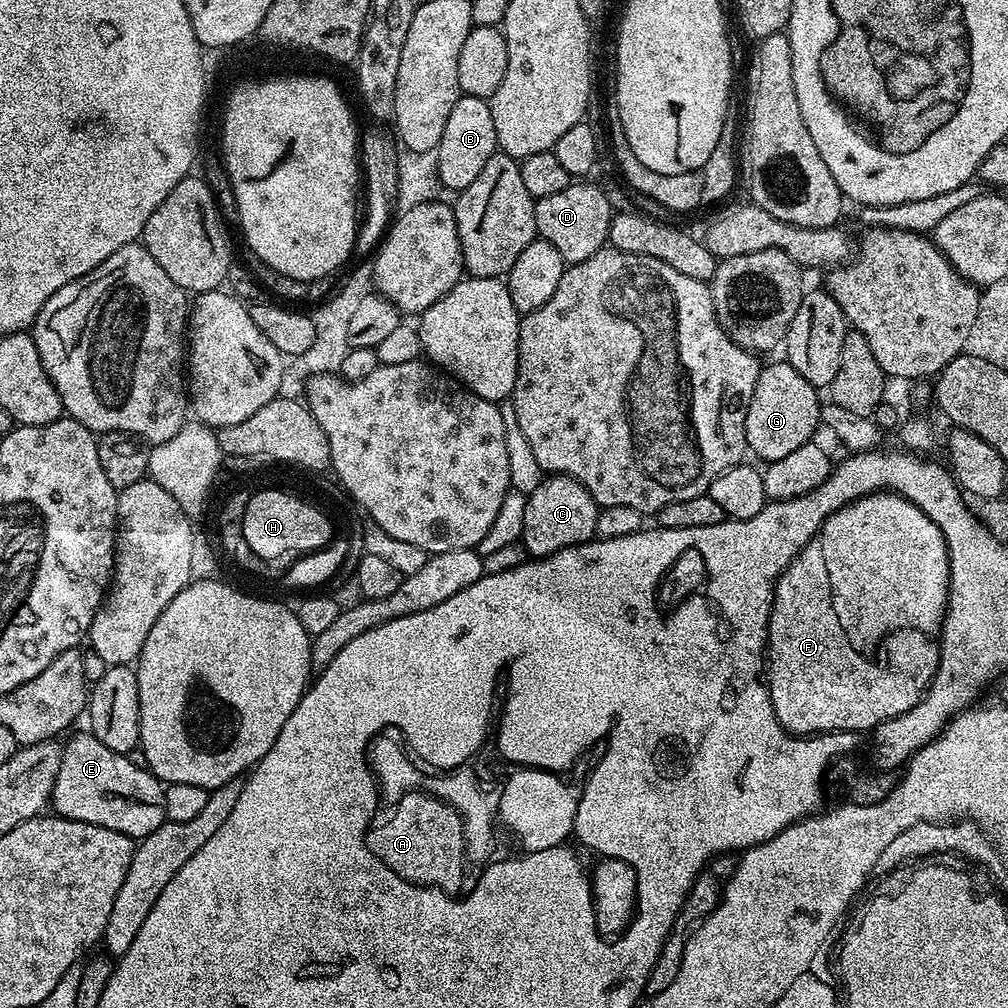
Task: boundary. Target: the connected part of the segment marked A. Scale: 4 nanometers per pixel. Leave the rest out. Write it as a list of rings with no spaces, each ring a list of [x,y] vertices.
[[[408,796],[376,832],[368,833],[372,835],[368,849],[399,876],[412,876],[412,880],[456,880],[456,876],[460,876],[460,819],[444,800],[436,804],[436,800],[424,800],[424,796]]]

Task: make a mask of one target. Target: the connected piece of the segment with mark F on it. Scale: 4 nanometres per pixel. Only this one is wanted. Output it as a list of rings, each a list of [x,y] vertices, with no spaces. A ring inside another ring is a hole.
[[[816,552],[816,556],[808,556],[808,560],[816,560],[816,568],[808,572],[812,580],[804,580],[800,572],[792,576],[791,564],[777,580],[772,598],[765,651],[766,683],[772,696],[772,709],[780,725],[794,736],[873,731],[882,722],[910,710],[924,697],[940,661],[937,641],[927,633],[900,629],[888,644],[890,662],[883,668],[865,663],[850,650],[844,652],[840,630],[834,628],[836,622],[830,624],[824,620],[824,602],[828,594],[824,578],[826,558],[822,552]],[[804,584],[812,584],[812,592],[820,588],[820,596],[796,600],[800,592],[808,592]]]

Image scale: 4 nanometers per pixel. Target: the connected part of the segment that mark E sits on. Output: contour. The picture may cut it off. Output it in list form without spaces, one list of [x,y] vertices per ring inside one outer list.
[[[83,731],[77,736],[69,735],[68,744],[66,740],[63,745],[64,757],[52,788],[51,811],[67,820],[106,826],[106,830],[118,830],[133,838],[143,838],[158,830],[166,819],[162,781],[148,769],[135,767],[125,753],[102,746],[91,731]]]

